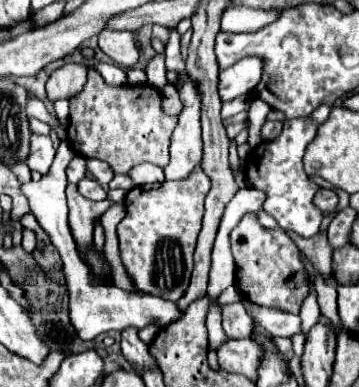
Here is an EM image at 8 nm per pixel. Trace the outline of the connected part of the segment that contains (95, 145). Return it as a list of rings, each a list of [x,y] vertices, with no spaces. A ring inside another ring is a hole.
[[[88,67],[88,81],[76,97],[70,101],[70,121],[66,127],[68,141],[72,143],[72,149],[78,155],[94,157],[106,161],[114,173],[130,173],[132,167],[140,163],[154,163],[158,167],[168,165],[168,147],[170,147],[170,135],[178,123],[178,117],[168,117],[160,109],[160,91],[150,85],[124,85],[124,87],[110,87],[104,83],[102,75]]]

